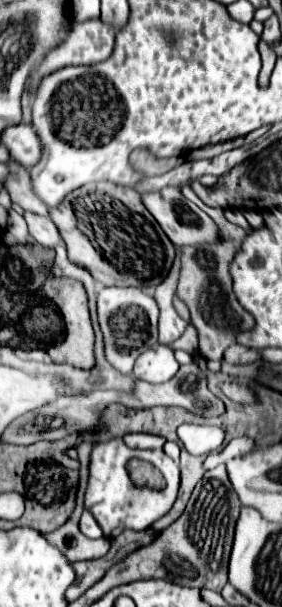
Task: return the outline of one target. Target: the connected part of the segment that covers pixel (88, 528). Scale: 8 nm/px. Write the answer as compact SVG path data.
M84 511L82 517L80 517L80 531L82 531L86 537L90 537L90 539L102 537L102 529L98 527L98 523L94 523L94 519L92 519L92 515L90 515L88 511Z

